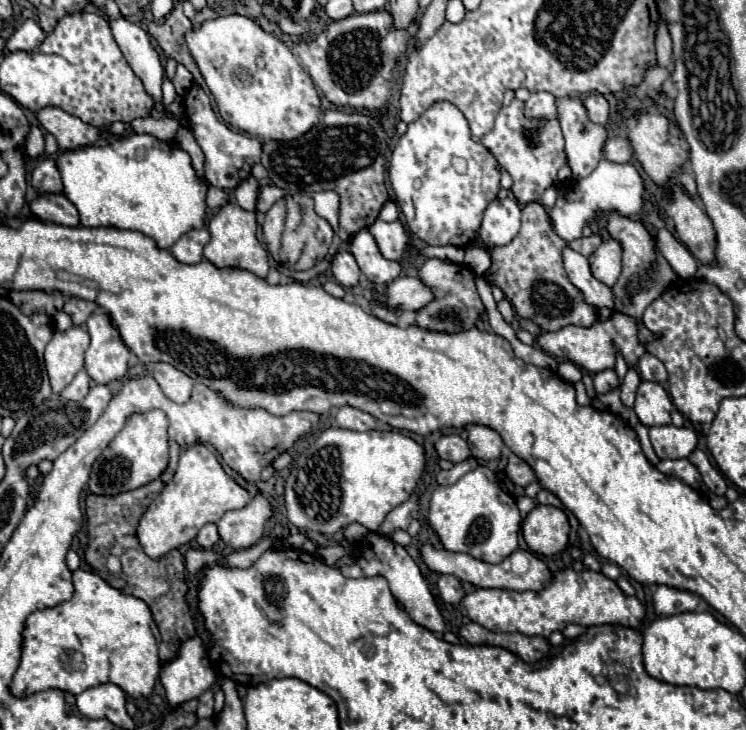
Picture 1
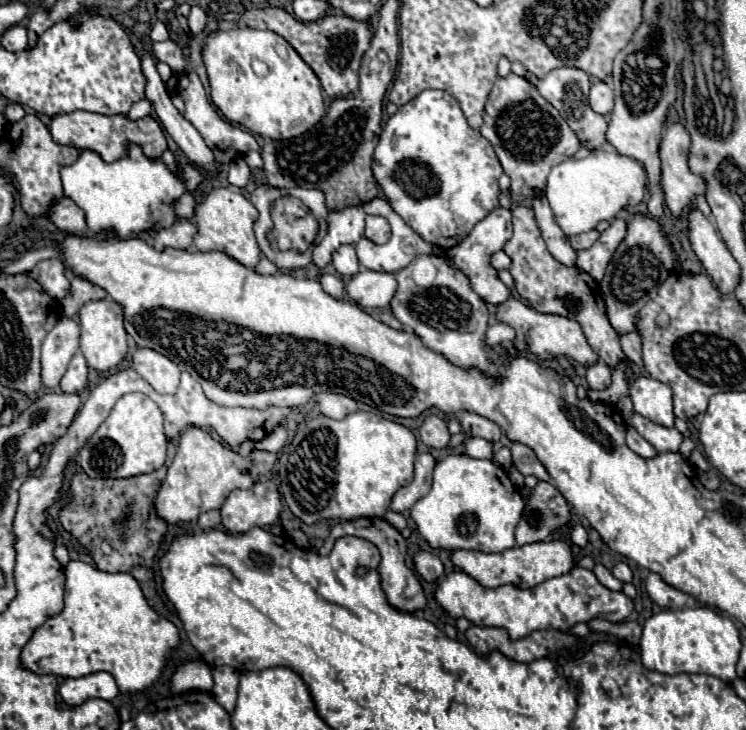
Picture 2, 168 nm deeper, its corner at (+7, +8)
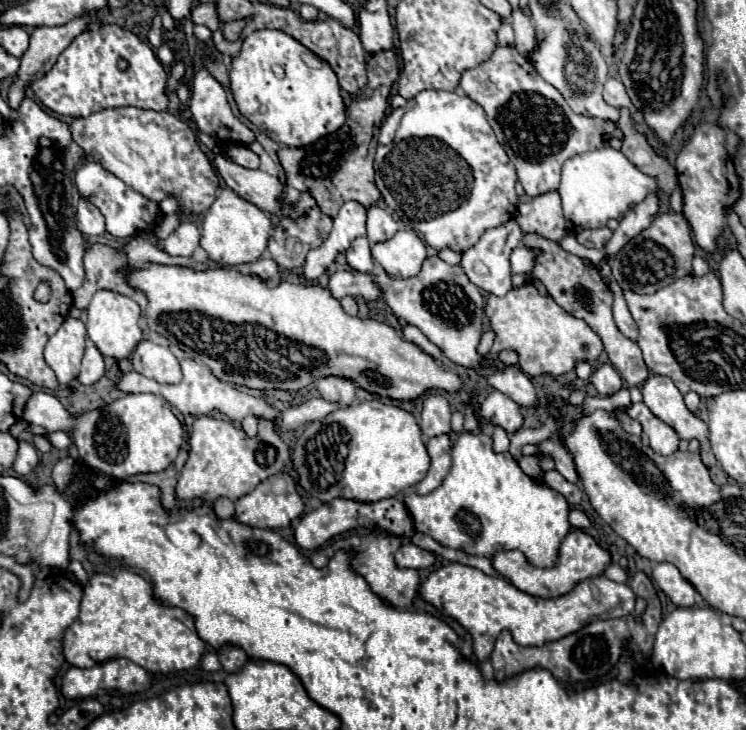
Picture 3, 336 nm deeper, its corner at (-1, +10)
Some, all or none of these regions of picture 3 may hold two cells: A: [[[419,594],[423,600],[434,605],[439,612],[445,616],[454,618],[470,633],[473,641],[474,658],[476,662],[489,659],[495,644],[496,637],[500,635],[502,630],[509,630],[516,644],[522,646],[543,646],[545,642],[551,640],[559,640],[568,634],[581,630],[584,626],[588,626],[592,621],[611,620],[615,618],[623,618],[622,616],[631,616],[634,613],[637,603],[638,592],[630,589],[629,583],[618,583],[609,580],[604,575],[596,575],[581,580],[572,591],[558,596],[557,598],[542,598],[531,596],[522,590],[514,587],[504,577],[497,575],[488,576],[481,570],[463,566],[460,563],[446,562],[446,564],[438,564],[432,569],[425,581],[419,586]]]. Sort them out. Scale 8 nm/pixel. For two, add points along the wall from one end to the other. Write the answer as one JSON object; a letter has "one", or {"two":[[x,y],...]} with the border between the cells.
{"A":"one"}

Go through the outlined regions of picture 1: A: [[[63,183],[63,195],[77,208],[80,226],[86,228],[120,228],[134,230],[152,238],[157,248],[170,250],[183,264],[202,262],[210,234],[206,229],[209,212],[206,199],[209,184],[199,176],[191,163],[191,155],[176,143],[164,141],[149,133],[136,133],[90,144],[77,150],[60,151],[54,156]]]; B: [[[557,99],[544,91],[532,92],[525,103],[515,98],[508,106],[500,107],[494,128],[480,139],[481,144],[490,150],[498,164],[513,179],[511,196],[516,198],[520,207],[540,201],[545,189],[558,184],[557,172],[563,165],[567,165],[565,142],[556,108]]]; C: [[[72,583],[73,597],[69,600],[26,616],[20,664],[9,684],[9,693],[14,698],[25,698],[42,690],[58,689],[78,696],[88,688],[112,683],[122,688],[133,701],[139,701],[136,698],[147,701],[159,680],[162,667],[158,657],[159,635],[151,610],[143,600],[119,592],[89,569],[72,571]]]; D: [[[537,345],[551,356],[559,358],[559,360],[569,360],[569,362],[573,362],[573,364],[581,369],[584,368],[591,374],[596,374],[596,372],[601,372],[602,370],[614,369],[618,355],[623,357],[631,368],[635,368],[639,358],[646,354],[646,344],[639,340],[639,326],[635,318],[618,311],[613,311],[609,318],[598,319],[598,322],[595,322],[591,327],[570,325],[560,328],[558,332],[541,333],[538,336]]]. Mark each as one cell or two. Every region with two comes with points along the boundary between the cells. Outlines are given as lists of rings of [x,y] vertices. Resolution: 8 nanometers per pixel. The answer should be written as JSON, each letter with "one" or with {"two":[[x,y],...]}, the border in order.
{"A":{"two":[[205,227],[190,229],[184,232],[170,249]]},"B":{"two":[[524,103],[523,113],[528,118],[557,120]]},"C":"one","D":"one"}

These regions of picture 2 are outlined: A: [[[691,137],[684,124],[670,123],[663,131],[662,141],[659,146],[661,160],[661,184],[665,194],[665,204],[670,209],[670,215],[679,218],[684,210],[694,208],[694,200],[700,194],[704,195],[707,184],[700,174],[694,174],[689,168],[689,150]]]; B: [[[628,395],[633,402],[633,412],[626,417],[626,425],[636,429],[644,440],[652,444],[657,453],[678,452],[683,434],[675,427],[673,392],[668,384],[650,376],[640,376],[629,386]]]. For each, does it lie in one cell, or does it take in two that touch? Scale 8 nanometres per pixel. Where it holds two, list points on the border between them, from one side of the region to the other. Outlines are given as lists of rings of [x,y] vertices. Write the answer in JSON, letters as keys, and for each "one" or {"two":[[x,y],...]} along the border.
{"A":"one","B":{"two":[[633,411],[640,413],[659,425],[674,427]]}}

